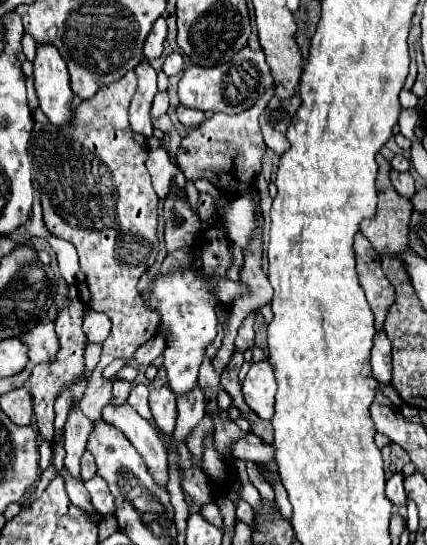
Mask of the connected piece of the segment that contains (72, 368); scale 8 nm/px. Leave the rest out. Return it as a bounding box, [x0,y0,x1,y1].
[28,285,86,441]

